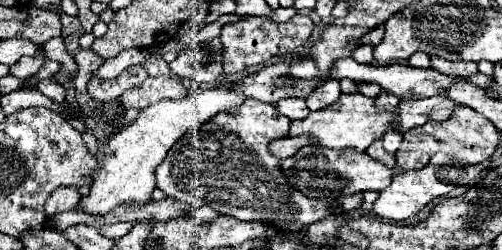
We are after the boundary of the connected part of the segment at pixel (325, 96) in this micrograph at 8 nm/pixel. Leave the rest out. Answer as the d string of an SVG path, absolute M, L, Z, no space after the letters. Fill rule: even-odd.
M327 80L323 86L317 86L307 96L307 106L309 106L309 110L321 110L321 108L331 106L339 96L341 96L339 80Z

